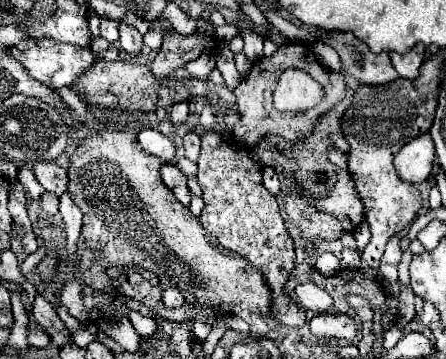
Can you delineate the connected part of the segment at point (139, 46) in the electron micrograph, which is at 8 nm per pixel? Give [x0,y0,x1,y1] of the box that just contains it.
[119,21,143,57]

